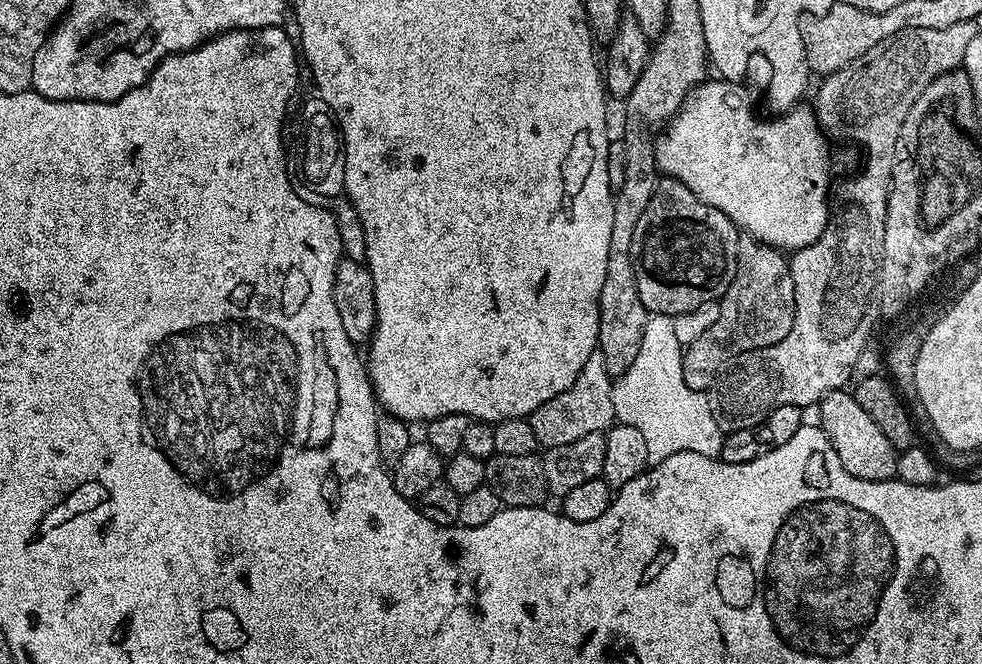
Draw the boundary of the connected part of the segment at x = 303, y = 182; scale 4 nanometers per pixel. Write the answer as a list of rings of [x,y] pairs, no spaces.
[[[284,24],[266,26],[264,29],[267,32],[280,32],[280,36],[288,36],[288,48],[292,48],[292,68],[296,68],[296,84],[292,84],[292,92],[288,92],[288,100],[284,100],[284,112],[280,112],[278,134],[280,136],[280,164],[284,164],[284,170],[286,170],[288,191],[301,202],[306,202],[309,210],[324,210],[328,215],[328,220],[333,220],[333,223],[338,226],[340,216],[336,216],[336,204],[340,204],[340,200],[344,200],[344,204],[352,204],[350,194],[346,191],[350,184],[348,173],[351,162],[347,160],[349,148],[345,127],[342,126],[339,112],[332,109],[332,104],[328,104],[323,88],[320,88],[318,81],[315,80],[315,67],[308,60],[299,37],[289,34]]]

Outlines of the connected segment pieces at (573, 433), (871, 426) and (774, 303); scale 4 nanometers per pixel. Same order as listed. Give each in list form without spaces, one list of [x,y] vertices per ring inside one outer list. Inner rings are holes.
[[[598,350],[592,352],[590,358],[586,358],[586,366],[582,366],[578,378],[574,378],[574,386],[570,386],[570,390],[562,390],[562,394],[550,398],[550,402],[532,412],[530,419],[537,445],[547,450],[554,446],[566,446],[566,442],[575,442],[585,434],[607,433],[616,420],[613,383],[613,376],[606,370],[606,358],[602,358]]]
[[[851,391],[827,392],[819,402],[818,411],[818,427],[824,431],[826,438],[830,438],[830,446],[834,446],[838,462],[842,462],[849,474],[854,478],[874,482],[888,482],[896,476],[898,449],[890,442],[890,438],[886,438],[886,434],[882,434],[874,418],[870,418],[870,414],[858,406]]]
[[[738,235],[734,278],[718,303],[718,319],[706,334],[694,338],[683,349],[682,375],[691,390],[707,393],[716,376],[738,354],[762,346],[774,346],[794,326],[794,284],[788,269],[789,257],[750,235]]]

